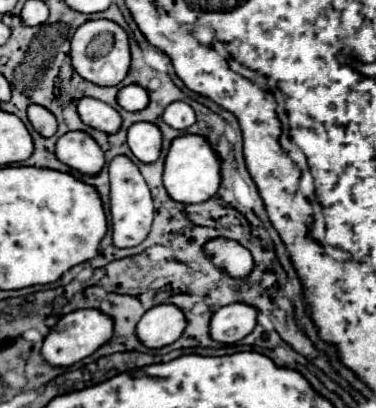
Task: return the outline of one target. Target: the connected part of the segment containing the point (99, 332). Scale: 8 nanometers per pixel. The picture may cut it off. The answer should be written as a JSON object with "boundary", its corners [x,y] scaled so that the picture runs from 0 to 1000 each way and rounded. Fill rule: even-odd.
{"boundary":[[[250,757],[197,762],[197,767],[170,772],[144,797],[144,806],[117,831],[117,846],[112,846],[106,865],[112,865],[117,885],[138,900],[191,900],[197,890],[245,870],[266,846],[277,846],[298,826],[298,806],[303,806],[298,782],[282,777],[271,762],[250,762]]]}

